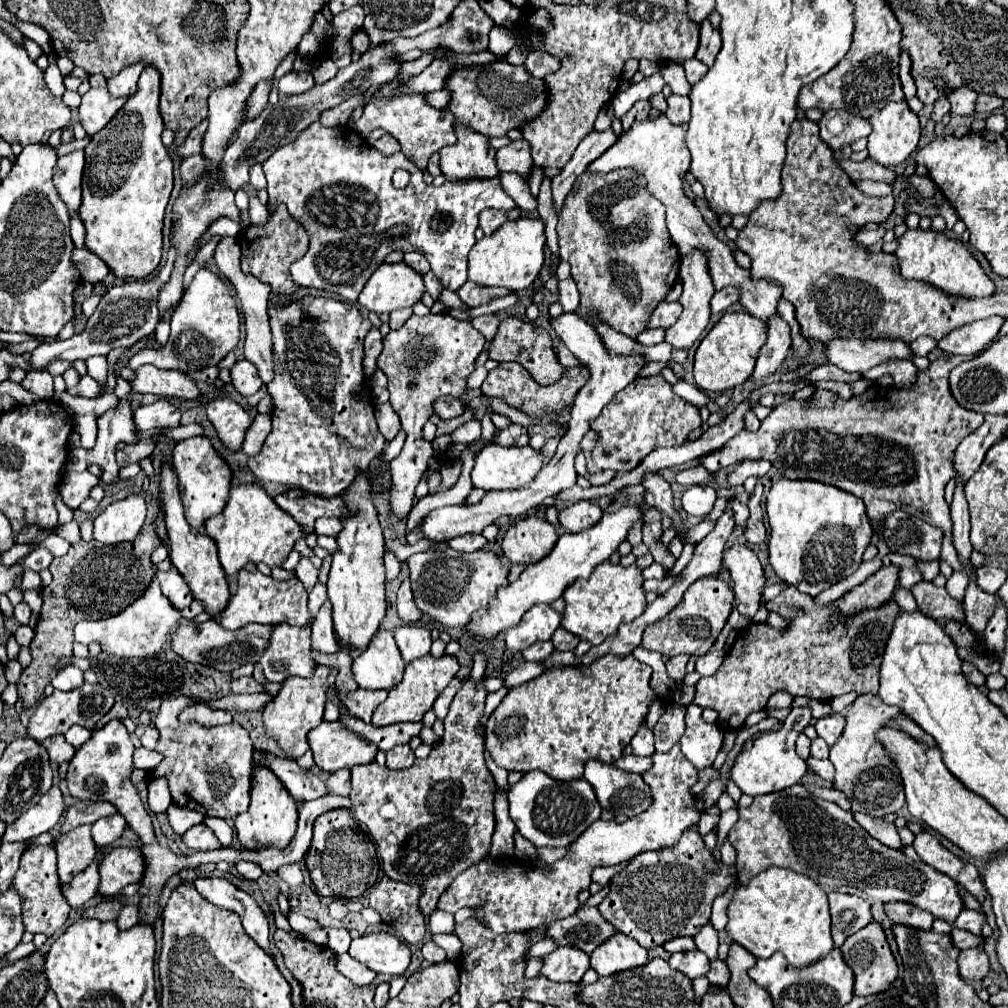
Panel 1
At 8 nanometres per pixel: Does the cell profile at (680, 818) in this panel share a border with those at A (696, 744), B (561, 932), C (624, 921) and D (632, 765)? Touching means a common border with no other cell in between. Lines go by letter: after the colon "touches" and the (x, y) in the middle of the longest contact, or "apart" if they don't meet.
A: touches (687, 758)
B: touches (564, 916)
C: touches (663, 847)
D: touches (649, 767)

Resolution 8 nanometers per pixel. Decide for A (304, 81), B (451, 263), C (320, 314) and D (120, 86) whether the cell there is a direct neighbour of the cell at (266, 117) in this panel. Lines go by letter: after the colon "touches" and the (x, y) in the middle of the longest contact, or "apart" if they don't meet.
A: touches (300, 92)
B: touches (290, 142)
C: apart
D: apart

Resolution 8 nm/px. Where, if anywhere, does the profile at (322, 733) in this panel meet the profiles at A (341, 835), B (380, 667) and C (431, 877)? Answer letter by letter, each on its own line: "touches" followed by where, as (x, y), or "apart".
A: apart
B: apart
C: touches (362, 764)

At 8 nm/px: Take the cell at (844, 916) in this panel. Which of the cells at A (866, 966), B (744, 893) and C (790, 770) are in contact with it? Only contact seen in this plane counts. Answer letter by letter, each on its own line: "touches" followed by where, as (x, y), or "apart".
A: touches (854, 932)
B: touches (830, 919)
C: apart

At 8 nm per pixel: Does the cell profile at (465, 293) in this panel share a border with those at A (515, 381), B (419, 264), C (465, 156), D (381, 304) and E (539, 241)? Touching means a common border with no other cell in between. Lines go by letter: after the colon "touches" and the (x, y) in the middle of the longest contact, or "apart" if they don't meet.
A: apart
B: apart
C: apart
D: apart
E: touches (490, 286)

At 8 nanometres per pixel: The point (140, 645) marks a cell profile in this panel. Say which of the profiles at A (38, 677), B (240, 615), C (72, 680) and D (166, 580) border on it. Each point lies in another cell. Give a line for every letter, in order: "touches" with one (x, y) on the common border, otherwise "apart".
A: touches (114, 614)
B: apart
C: apart
D: touches (165, 595)

